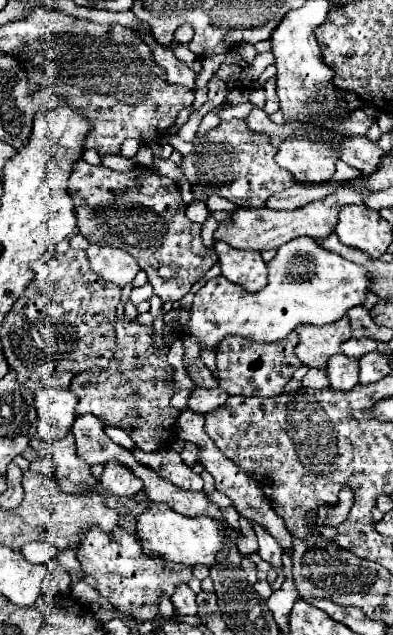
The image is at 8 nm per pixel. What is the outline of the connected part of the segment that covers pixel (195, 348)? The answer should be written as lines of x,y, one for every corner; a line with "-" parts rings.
310,236
282,244
266,266
268,284
258,292
246,292
224,276
210,278
196,292
190,308
188,330
180,334
184,342
184,358
196,362
202,350
216,352
218,344
228,336
242,336
254,342
278,342
298,324
322,326
336,322
348,312
348,308
362,304
370,290
368,272
362,266
322,248
316,238

